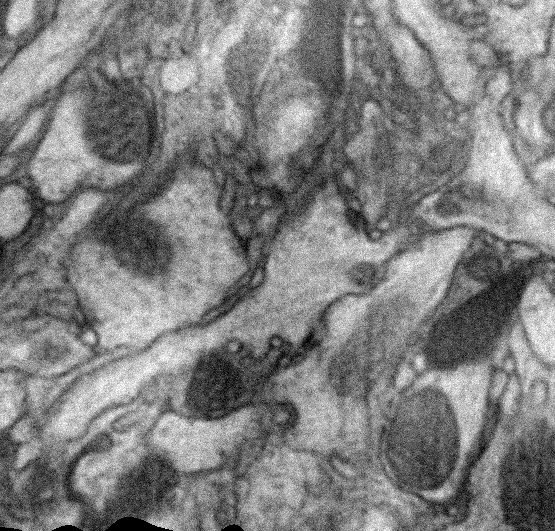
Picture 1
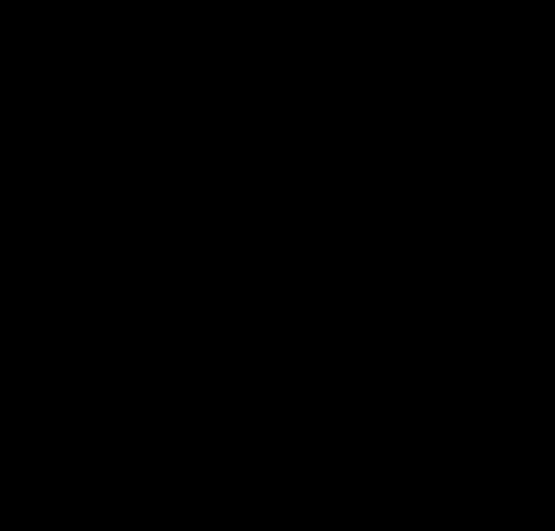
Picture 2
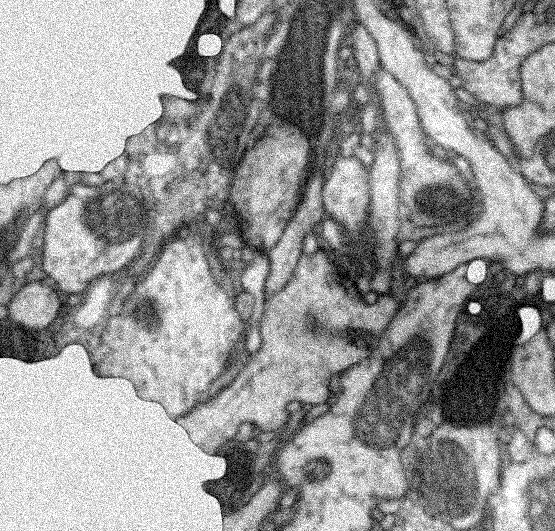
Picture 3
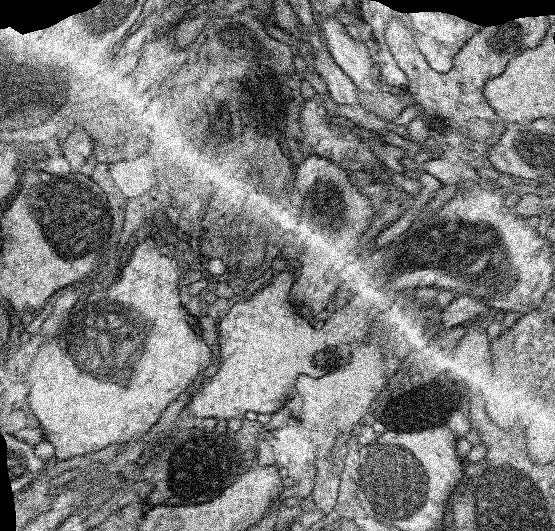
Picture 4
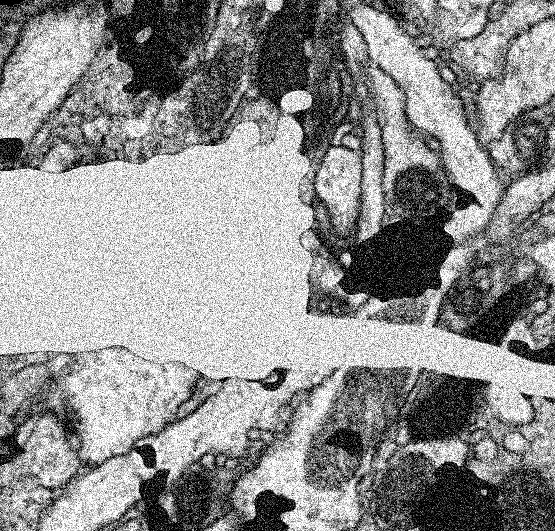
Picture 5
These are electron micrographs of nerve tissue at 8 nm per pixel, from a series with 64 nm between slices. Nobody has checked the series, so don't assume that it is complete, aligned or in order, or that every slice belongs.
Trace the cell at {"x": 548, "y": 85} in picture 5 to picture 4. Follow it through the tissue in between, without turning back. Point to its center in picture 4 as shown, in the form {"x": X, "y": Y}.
{"x": 531, "y": 92}

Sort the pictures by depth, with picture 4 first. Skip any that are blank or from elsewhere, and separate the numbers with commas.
4, 1, 3, 5

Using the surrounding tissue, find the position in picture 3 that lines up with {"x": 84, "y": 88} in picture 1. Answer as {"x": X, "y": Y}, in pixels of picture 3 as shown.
{"x": 66, "y": 196}

